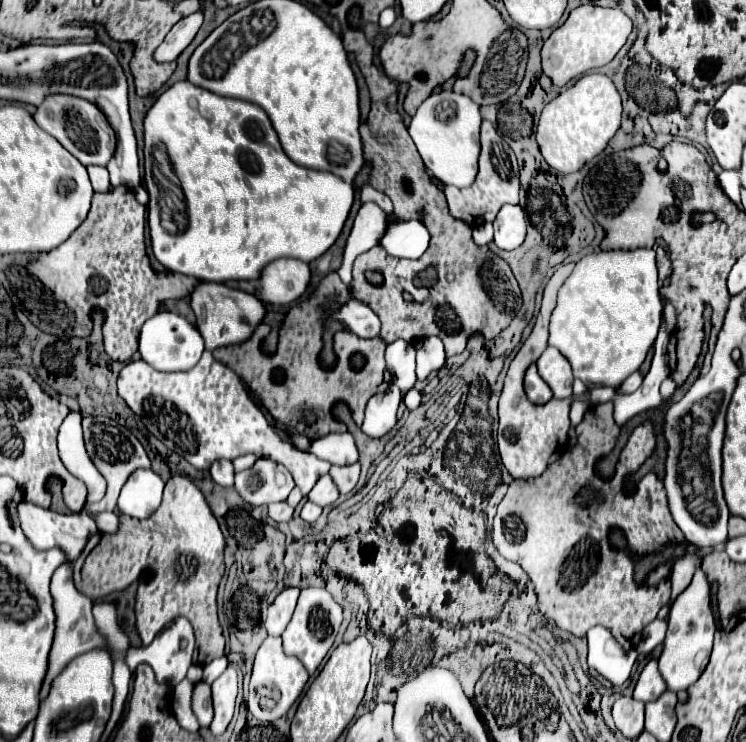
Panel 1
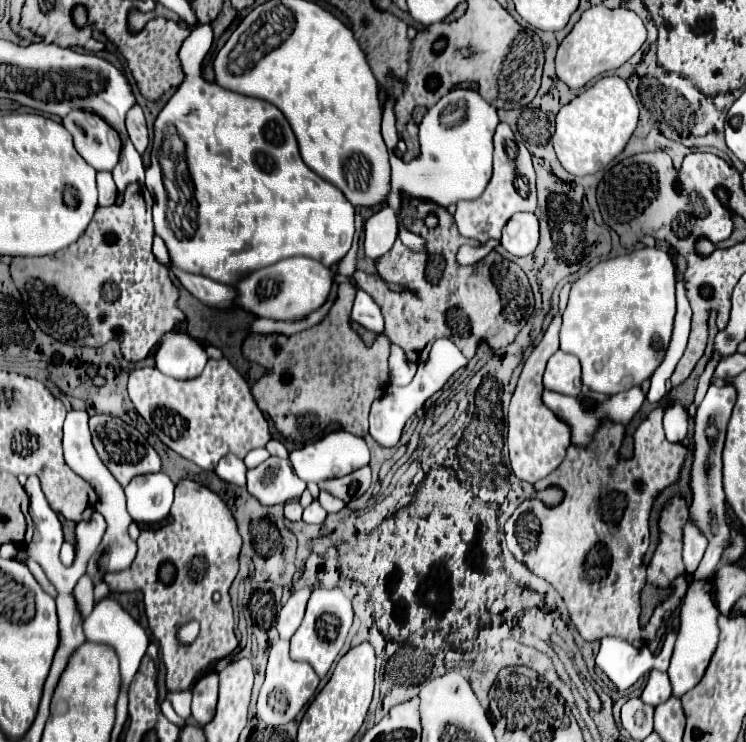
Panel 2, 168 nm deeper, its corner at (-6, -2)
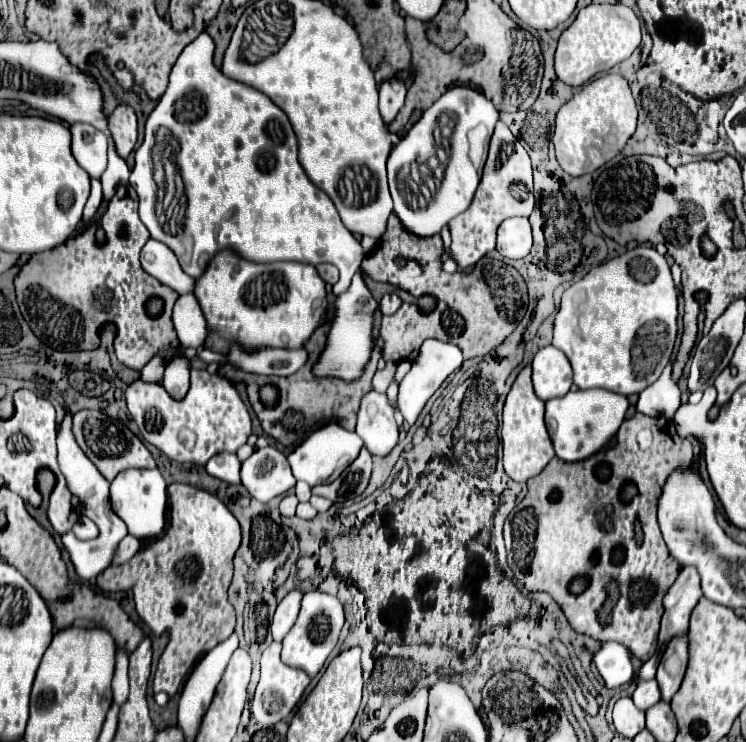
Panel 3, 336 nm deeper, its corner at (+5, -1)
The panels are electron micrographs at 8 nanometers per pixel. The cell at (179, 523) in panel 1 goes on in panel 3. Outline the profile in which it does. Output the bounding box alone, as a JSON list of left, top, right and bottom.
[97,483,241,695]

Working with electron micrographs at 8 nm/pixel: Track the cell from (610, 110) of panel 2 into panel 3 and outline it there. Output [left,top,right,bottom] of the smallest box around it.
[551,73,637,177]

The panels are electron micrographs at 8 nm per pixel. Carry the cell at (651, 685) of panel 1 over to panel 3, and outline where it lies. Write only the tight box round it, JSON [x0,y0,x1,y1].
[633,679,661,711]

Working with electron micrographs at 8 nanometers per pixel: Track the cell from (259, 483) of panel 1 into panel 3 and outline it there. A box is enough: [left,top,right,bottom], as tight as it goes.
[241,449,295,501]

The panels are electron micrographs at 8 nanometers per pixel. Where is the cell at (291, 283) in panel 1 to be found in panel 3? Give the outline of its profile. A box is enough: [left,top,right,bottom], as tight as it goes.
[195,251,327,353]

